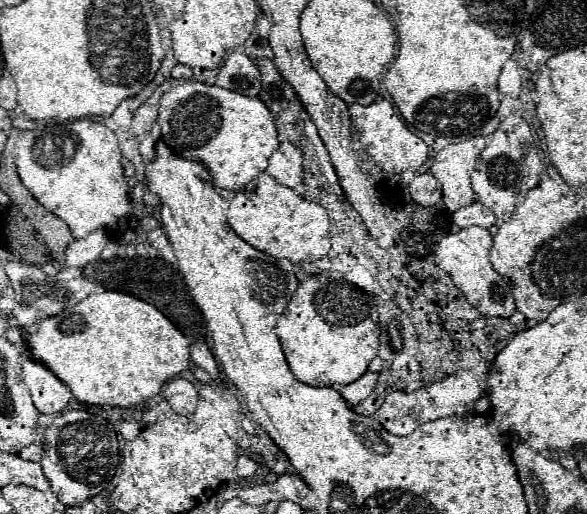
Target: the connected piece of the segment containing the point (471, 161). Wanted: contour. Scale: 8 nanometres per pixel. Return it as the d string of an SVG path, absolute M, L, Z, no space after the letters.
M469 137L447 145L435 155L431 173L439 181L443 191L441 201L451 213L475 201L469 177L479 163L479 153L483 147L485 141L481 137Z

